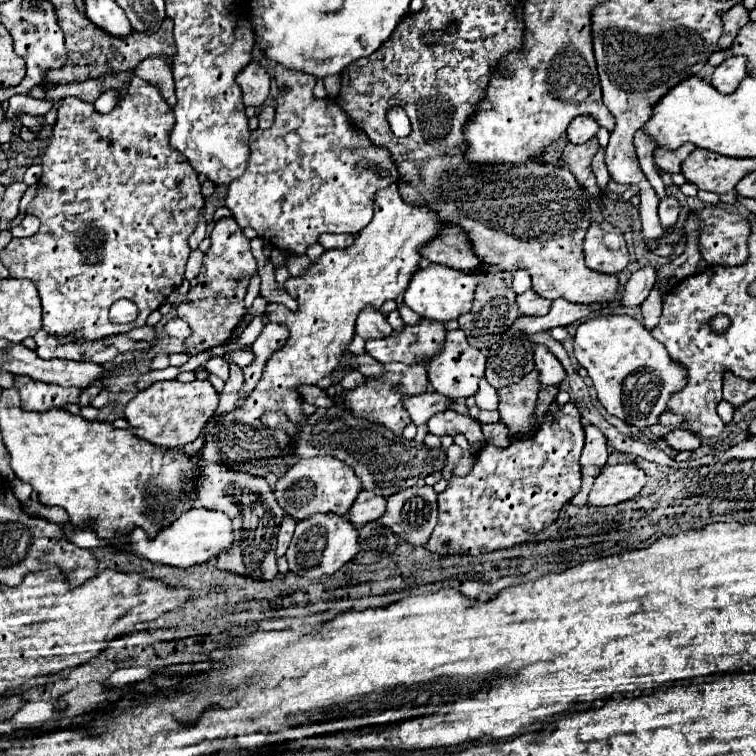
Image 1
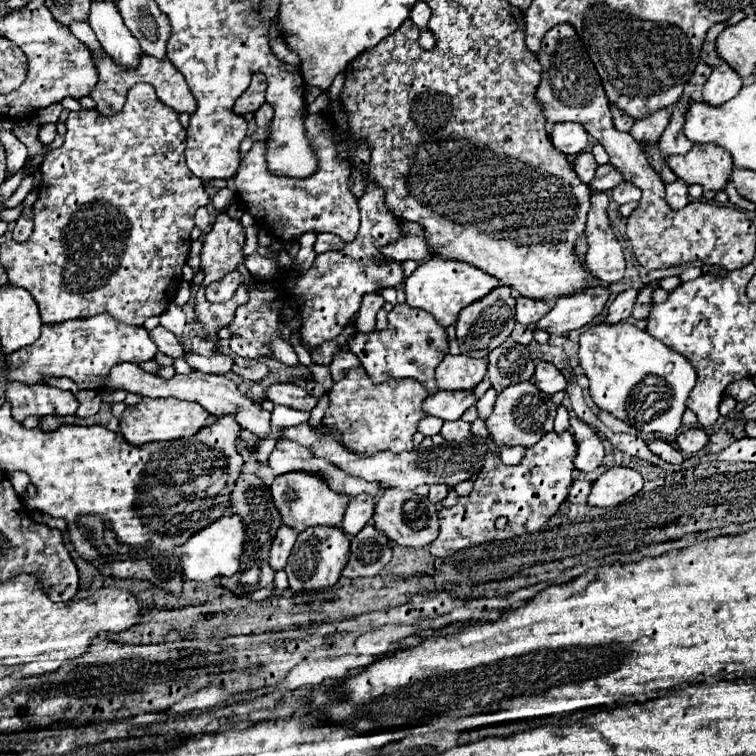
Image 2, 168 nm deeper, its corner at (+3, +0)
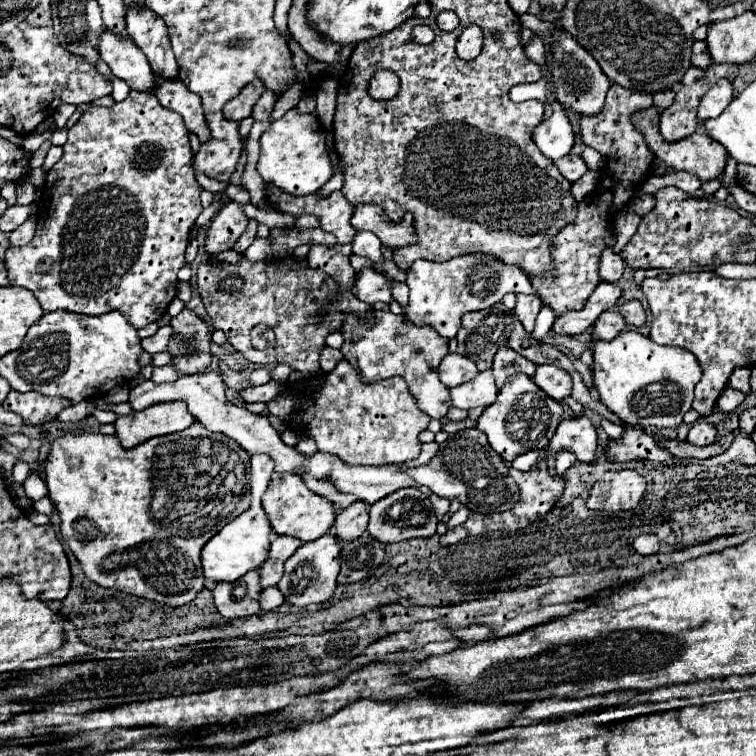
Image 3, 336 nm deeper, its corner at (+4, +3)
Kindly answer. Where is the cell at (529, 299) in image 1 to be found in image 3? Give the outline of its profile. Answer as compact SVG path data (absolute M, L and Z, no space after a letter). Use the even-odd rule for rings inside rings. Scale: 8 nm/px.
M518 295L514 313L528 333L532 333L532 329L534 329L534 321L536 321L536 315L540 311L540 305L542 303L536 295Z

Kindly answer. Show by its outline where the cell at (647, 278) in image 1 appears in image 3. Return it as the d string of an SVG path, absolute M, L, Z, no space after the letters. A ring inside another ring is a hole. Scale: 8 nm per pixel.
M618 307L604 311L596 323L594 323L594 339L602 339L602 341L610 341L612 337L616 337L620 331L626 329L626 323L622 319L622 313L618 311Z

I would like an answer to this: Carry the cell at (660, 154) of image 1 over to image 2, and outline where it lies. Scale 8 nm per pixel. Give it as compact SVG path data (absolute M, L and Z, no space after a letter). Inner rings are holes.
M681 96L681 100L675 104L671 120L659 138L659 150L663 156L673 156L673 154L687 154L693 146L693 142L683 134L683 124L685 124L685 114L691 104L691 96Z

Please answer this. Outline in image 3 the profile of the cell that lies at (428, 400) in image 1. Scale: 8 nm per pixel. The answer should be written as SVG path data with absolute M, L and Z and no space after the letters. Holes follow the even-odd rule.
M490 369L478 373L474 381L468 381L464 385L450 389L452 407L458 407L458 409L472 409L478 405L488 407L496 401L496 395L498 395L498 387L494 385L494 377Z

